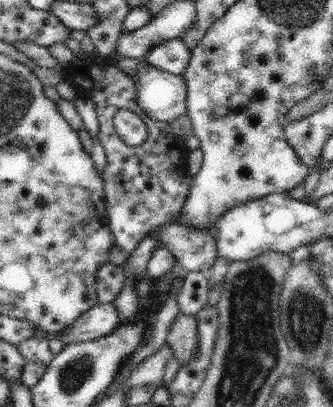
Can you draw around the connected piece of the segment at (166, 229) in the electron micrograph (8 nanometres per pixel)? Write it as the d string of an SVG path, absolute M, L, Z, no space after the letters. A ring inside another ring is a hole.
M174 222L156 226L151 233L172 252L184 273L199 271L209 274L218 258L217 243L208 229L187 228Z

